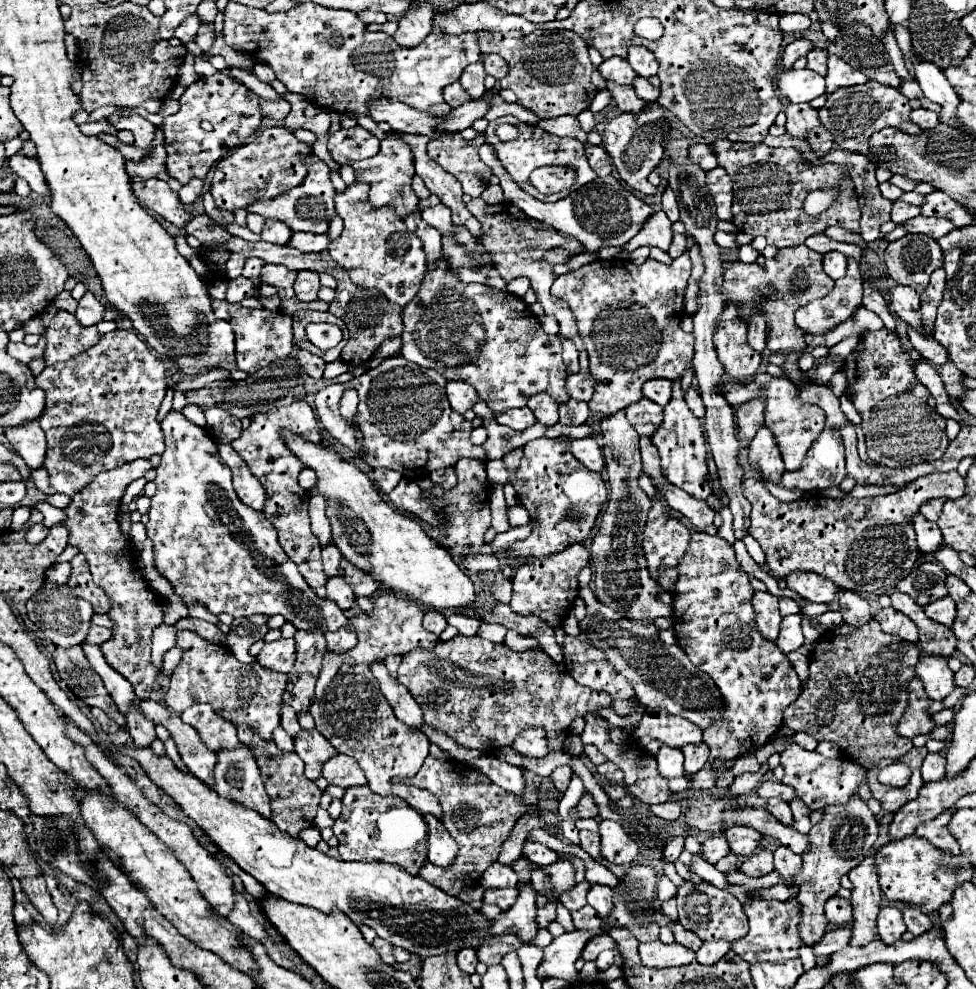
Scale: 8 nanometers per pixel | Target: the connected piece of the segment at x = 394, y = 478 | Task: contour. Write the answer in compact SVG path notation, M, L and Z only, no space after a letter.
M376 469L376 471L372 473L372 479L376 481L376 485L378 485L378 489L380 489L382 493L390 493L390 491L400 483L402 475L396 473L396 471L388 471L388 469Z

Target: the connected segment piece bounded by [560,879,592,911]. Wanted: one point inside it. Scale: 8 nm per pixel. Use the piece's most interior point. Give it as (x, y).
(574, 899)

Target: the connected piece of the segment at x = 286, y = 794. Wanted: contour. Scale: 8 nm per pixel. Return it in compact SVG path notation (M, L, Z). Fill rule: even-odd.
M236 725L236 727L238 727L240 741L244 741L252 749L252 753L258 761L258 767L260 767L260 773L262 773L262 779L264 779L264 785L266 785L266 791L270 797L270 807L272 807L270 819L282 831L290 833L292 837L298 837L302 829L314 827L314 817L320 807L320 797L324 791L320 791L312 781L306 779L302 759L296 753L278 749L274 741L260 739L260 735L256 735L252 731L252 727L248 727L248 725Z

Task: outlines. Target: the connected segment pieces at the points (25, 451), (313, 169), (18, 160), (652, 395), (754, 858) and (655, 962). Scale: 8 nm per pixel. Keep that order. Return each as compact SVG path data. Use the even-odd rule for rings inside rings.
M28 423L22 427L4 429L6 439L14 447L14 451L26 461L30 469L40 469L44 465L46 455L46 437L40 423Z
M316 155L308 157L308 175L306 179L296 187L286 191L284 195L278 195L276 199L258 199L248 207L248 213L258 213L262 217L274 217L284 221L292 231L308 231L308 233L326 233L328 221L334 215L334 185L330 181L328 165L318 159Z
M16 153L14 157L10 157L8 165L10 165L12 173L16 173L18 177L28 181L28 185L32 187L34 193L48 195L48 183L44 183L44 177L40 175L40 165L36 163L36 159L28 159L28 157Z
M652 379L648 383L644 383L642 387L642 395L654 403L658 403L660 407L664 407L672 395L672 381L668 379Z
M758 849L754 855L746 857L746 861L742 863L742 871L750 877L762 877L774 871L774 857L772 851L768 849Z
M652 941L652 943L640 943L638 945L640 959L644 967L674 967L674 965L688 965L694 961L694 953L680 943L666 945L662 941Z

